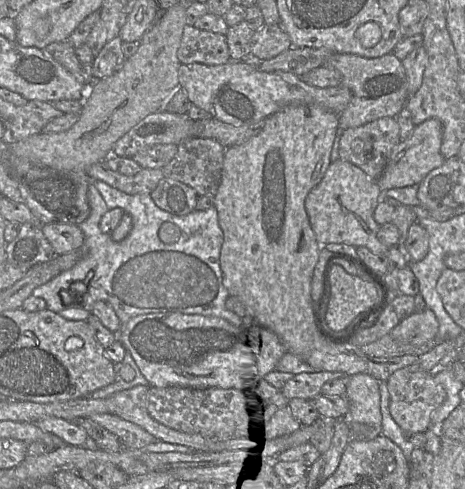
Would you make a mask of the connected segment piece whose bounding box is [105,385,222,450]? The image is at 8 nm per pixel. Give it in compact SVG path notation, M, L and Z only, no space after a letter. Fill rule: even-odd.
M137 385L112 394L105 399L108 413L115 414L142 427L157 440L185 445L194 450L200 450L222 441L212 431L190 434L169 428L156 421L147 410L149 388L150 385Z

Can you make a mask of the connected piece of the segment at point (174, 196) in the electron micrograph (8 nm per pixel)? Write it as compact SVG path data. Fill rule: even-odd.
M163 177L150 195L159 208L171 214L186 215L196 210L196 191L175 179Z

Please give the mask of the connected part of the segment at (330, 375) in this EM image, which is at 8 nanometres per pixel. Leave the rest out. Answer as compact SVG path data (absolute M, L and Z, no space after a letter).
M317 371L295 375L279 389L280 394L288 401L295 398L312 400L321 394L322 386L339 378L348 379L350 376L342 372Z

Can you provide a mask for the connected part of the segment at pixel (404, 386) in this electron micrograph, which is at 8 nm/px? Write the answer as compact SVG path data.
M419 366L395 371L386 382L390 395L389 411L405 433L425 433L432 426L432 414L446 399L444 387L434 379L434 373Z

